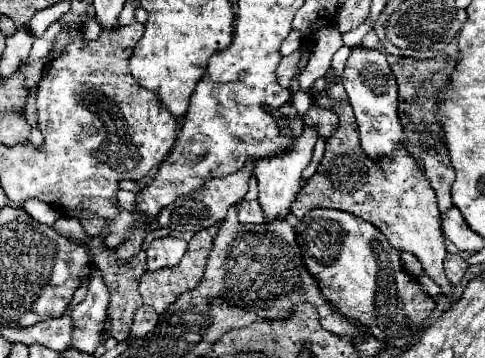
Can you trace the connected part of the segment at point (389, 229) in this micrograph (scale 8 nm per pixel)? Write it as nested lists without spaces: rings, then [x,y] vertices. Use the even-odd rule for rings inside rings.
[[[320,93],[314,99],[314,103],[318,107],[334,111],[338,115],[338,127],[330,135],[330,139],[326,139],[326,153],[320,161],[316,175],[304,181],[302,189],[298,191],[298,197],[292,205],[292,215],[300,219],[304,213],[308,213],[314,207],[328,207],[328,209],[348,211],[372,223],[376,229],[382,231],[382,235],[388,239],[392,247],[414,253],[420,259],[424,271],[436,283],[440,283],[444,295],[450,295],[452,285],[444,273],[446,247],[440,229],[440,211],[436,205],[434,189],[430,187],[430,181],[420,169],[418,161],[406,149],[400,149],[388,155],[388,159],[372,163],[372,159],[366,159],[362,147],[358,147],[358,129],[354,123],[354,113],[350,103],[334,105],[326,97],[326,93]]]

